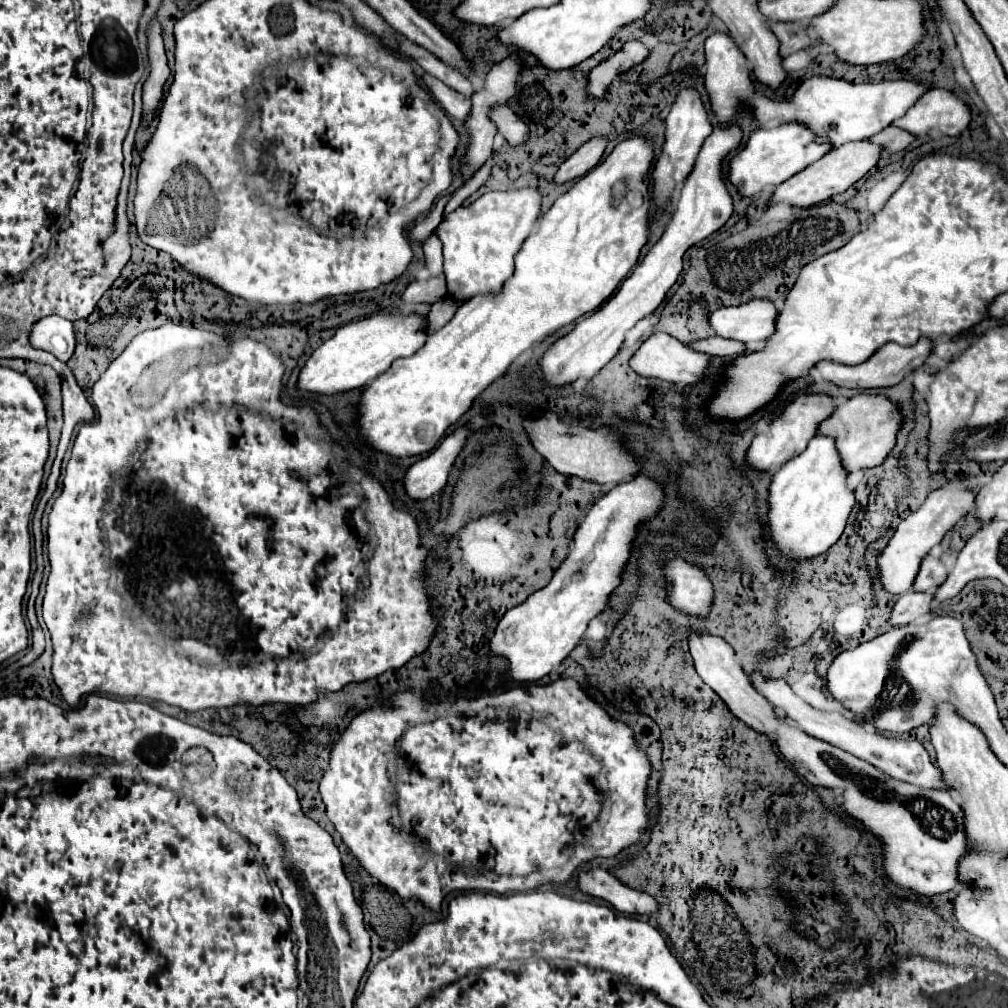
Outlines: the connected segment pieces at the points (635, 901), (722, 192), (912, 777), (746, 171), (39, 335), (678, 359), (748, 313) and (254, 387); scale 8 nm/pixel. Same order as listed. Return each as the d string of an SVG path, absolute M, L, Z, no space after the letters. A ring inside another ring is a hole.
M593 867L589 871L579 873L577 887L581 893L603 899L613 909L627 915L635 915L635 913L645 915L645 913L657 911L657 903L653 897L635 889L629 889L627 885L617 881L617 877L613 877L601 867Z
M713 127L713 133L705 141L697 163L685 181L685 187L681 191L681 199L677 205L677 211L661 235L661 239L649 249L645 259L635 267L635 271L623 281L619 291L611 295L601 309L597 309L593 315L579 319L575 329L567 333L565 337L557 339L545 355L539 359L541 367L541 379L549 387L563 387L567 383L575 383L579 379L589 381L597 375L599 369L603 369L619 351L625 333L645 315L653 313L661 301L665 299L667 291L675 285L679 279L679 273L683 269L683 255L685 251L715 233L719 227L725 225L725 221L733 213L733 201L729 197L729 191L725 183L721 181L721 161L723 157L733 151L739 145L741 129L731 127Z
M751 673L749 675L751 679L751 685L757 687L757 691L777 709L781 709L789 719L793 719L807 735L815 737L815 739L821 739L821 741L827 741L871 765L875 765L879 771L883 771L885 775L891 775L895 779L901 779L901 781L907 781L907 783L913 783L917 787L929 787L929 789L935 789L935 787L943 787L941 783L941 771L931 763L929 759L929 753L925 751L925 747L915 741L915 739L905 739L905 741L897 741L897 739L887 739L879 733L869 733L865 731L861 725L845 719L841 713L837 711L821 711L821 709L815 709L811 707L809 703L805 703L789 685L787 681L783 679L769 679L769 677L763 677L761 673Z
M797 123L779 125L773 129L757 129L749 135L745 147L729 161L729 181L743 197L755 197L767 185L781 185L795 173L803 171L813 161L821 159L831 147L817 145L813 133Z
M57 315L43 317L37 323L33 323L29 343L35 349L53 353L59 361L67 361L75 349L73 323L67 319L61 319Z
M653 333L649 339L643 341L643 345L637 349L637 353L629 361L631 369L647 379L661 379L669 383L683 383L683 385L693 385L699 383L701 379L713 379L713 367L709 365L709 355L697 353L693 349L687 349L681 345L677 339L673 339L667 333Z
M753 299L737 307L721 307L711 313L709 325L715 335L739 343L761 343L773 335L777 307L765 299Z
M163 325L163 327L159 327L159 329L153 329L153 331L147 331L147 333L141 333L139 337L135 337L135 339L127 345L127 349L125 349L125 351L109 365L109 369L99 377L99 381L93 385L91 397L93 397L93 403L95 403L95 409L97 409L97 419L95 419L93 423L81 425L81 429L79 429L79 433L77 433L77 439L75 439L75 443L73 443L72 447L71 458L65 467L63 491L61 491L61 495L59 495L59 497L55 499L55 503L53 503L53 509L51 509L51 513L49 513L49 529L47 529L47 553L49 553L51 571L49 571L47 591L45 591L45 599L43 599L43 621L45 621L45 625L47 625L49 633L51 633L51 641L53 641L53 667L51 667L53 683L59 687L63 699L65 699L71 707L75 707L75 705L79 703L79 699L81 699L83 695L89 695L89 693L113 693L113 695L119 695L119 697L135 697L135 695L141 695L141 697L149 697L149 699L155 699L155 701L163 701L163 703L167 703L167 705L177 705L177 707L181 707L181 709L185 709L185 711L201 711L201 709L207 709L207 707L227 707L227 705L235 705L235 703L249 703L249 705L263 705L263 703L307 705L307 703L313 703L313 701L317 699L317 691L319 691L319 689L325 689L325 691L339 691L339 689L343 689L347 683L359 683L359 681L373 679L373 677L385 673L387 669L403 667L411 657L415 657L415 655L419 655L419 653L423 653L423 651L427 649L429 639L431 639L431 635L435 633L435 619L431 617L431 603L429 603L429 599L427 599L427 593L425 593L425 587L423 587L423 581L421 581L421 569L423 569L423 559L427 557L427 551L421 549L421 545L419 545L419 531L417 531L415 519L413 519L406 510L394 506L392 497L390 500L389 493L385 490L383 483L378 478L360 468L348 469L345 472L347 477L349 477L349 470L351 470L352 480L356 480L362 488L365 488L364 497L366 503L365 507L363 507L363 511L367 512L367 517L365 517L365 513L361 513L361 511L357 511L357 515L353 515L353 513L355 513L353 509L359 505L359 497L355 495L353 489L345 489L345 491L333 489L333 479L323 471L323 463L331 459L331 453L325 453L323 447L321 447L319 443L315 443L315 441L305 433L305 429L299 425L310 424L310 428L315 430L318 425L316 412L310 407L288 406L283 403L282 398L284 392L281 383L281 375L283 375L283 363L281 363L279 357L273 355L263 343L257 343L257 341L253 341L251 338L236 339L234 337L223 337L222 335L200 329L187 329L187 327L177 327L177 325ZM197 405L209 405L209 409L219 409L219 411L207 413L203 407L197 407ZM173 409L181 409L181 411L177 411L175 415L171 415L171 417L167 417L167 419L161 421L161 417L173 413ZM145 441L147 441L147 447L139 453L139 459L135 459L135 457L137 457L137 455L133 455L133 453L135 453L135 443L138 443L139 449L139 446L141 447L141 444L145 443ZM101 517L103 517L105 527L107 527L109 531L115 531L115 533L109 533L109 535L107 535L107 541L109 541L109 547L111 547L111 549L119 549L119 551L121 551L121 559L119 559L121 568L113 569L110 564L106 564L103 561L102 553L104 547L102 546L103 541L101 541L101 537L105 537L105 535L103 535L103 529L101 529ZM371 533L377 535L377 545L375 545L373 551L371 551L371 543L373 543L373 541L369 541L369 539L371 539ZM169 587L171 587L171 593L195 593L195 595L189 597L189 599L187 599L187 597L181 599L181 601L183 601L183 603L181 603L181 605L183 605L183 613L177 613L177 615L175 615L175 611L173 611L173 613L169 611L169 597L167 597ZM273 657L285 657L285 661L265 661L265 659L273 659ZM189 659L193 659L193 661L217 661L217 665L193 665L193 661L189 661Z

